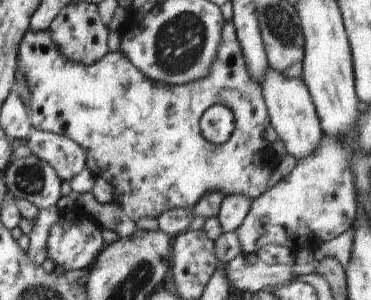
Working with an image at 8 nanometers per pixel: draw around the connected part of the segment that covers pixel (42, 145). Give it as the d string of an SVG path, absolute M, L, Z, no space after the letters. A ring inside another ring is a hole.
M33 128L28 142L34 155L46 160L63 181L70 181L86 167L85 149L69 137Z

